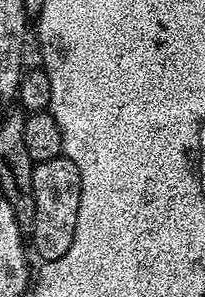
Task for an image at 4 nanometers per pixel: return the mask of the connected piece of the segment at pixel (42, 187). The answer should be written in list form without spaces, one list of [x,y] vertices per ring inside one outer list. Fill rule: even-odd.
[[[65,156],[35,163],[33,168],[33,196],[35,197],[35,250],[43,262],[52,262],[73,244],[73,236],[77,228],[79,201],[81,200],[81,176],[77,172],[77,164]]]

